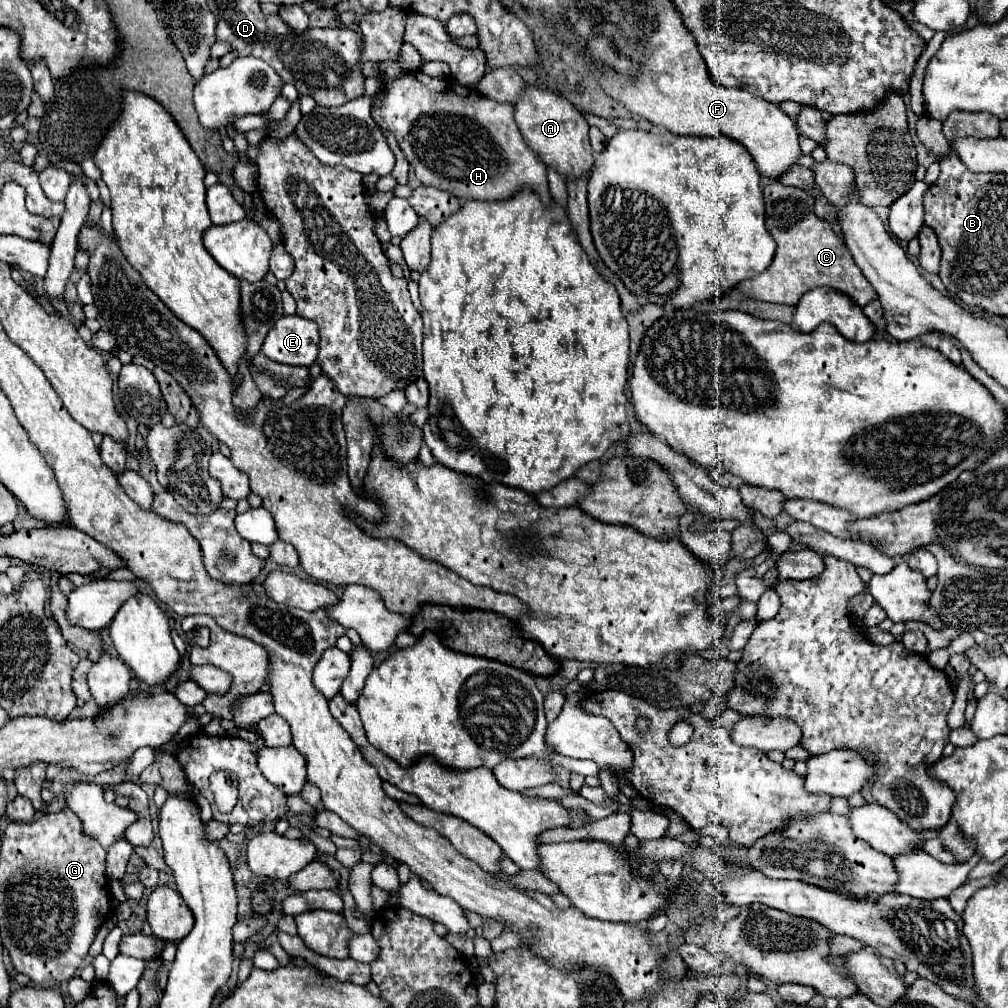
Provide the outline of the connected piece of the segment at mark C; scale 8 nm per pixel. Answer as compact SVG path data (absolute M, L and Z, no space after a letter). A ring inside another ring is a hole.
M771 182L763 186L763 196L765 196L765 224L767 232L773 236L777 244L777 252L767 270L763 270L755 278L739 282L737 288L743 294L755 300L789 306L795 306L807 290L817 286L829 286L839 292L845 292L859 306L865 306L877 298L877 292L873 290L873 286L869 286L867 278L853 262L845 242L833 234L827 222L815 216L813 196L809 192L795 186L785 186L781 182Z

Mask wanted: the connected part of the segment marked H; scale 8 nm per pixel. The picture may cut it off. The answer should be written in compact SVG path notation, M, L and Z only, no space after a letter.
M417 70L385 82L379 90L377 104L373 106L371 116L383 132L391 132L395 136L409 166L425 186L441 188L457 198L503 200L515 194L519 186L529 184L529 188L535 190L543 202L551 202L545 178L547 166L523 140L523 134L513 120L511 104L489 100L477 90L459 86L451 78L431 78L425 72Z

